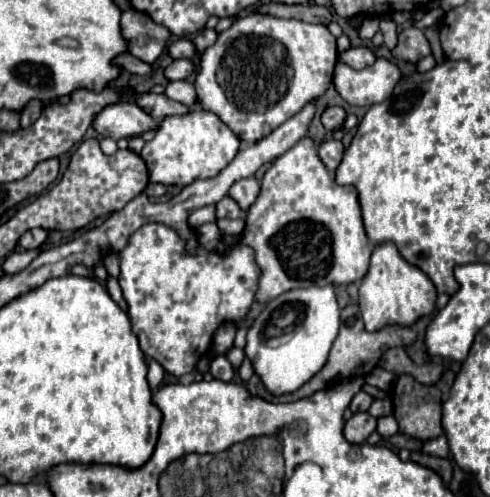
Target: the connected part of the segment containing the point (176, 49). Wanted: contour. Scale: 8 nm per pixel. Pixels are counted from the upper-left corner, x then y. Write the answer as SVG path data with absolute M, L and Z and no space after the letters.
M176 38L168 44L168 54L178 60L178 58L188 58L192 60L196 56L196 46L190 38Z

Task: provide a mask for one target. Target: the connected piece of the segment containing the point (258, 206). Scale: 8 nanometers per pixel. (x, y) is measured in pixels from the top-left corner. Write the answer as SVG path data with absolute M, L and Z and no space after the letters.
M302 138L288 152L278 156L262 178L262 190L258 200L250 206L246 214L246 226L240 234L240 244L250 246L256 254L256 264L260 268L256 302L268 304L276 296L292 288L310 286L348 286L362 282L368 274L372 244L364 232L358 194L352 186L340 186L334 182L326 166L316 154L316 144L310 138Z

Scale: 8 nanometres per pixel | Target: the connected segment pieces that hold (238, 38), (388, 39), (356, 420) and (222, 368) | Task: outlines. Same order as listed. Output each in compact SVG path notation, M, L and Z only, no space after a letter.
M252 12L250 16L238 18L232 28L218 34L214 46L206 48L200 56L200 66L196 72L196 102L202 110L214 112L240 140L258 142L268 136L274 128L278 128L284 120L300 112L308 102L322 96L332 84L332 72L336 66L338 50L336 38L326 26L308 24L296 18L284 20L272 14Z
M380 20L379 31L384 36L383 44L390 50L398 43L397 25L392 20Z
M358 412L344 424L344 436L348 442L354 444L364 442L374 430L376 430L376 418L372 418L368 412Z
M216 356L210 364L210 374L216 378L216 380L222 380L222 382L230 382L234 378L234 368L230 366L230 362L226 360L226 356Z

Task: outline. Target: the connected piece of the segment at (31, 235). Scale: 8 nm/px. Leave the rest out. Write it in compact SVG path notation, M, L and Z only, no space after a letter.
M28 230L28 234L24 234L24 238L20 238L20 246L24 248L24 250L36 250L36 248L40 248L42 244L44 244L44 240L46 240L46 232L44 230Z

